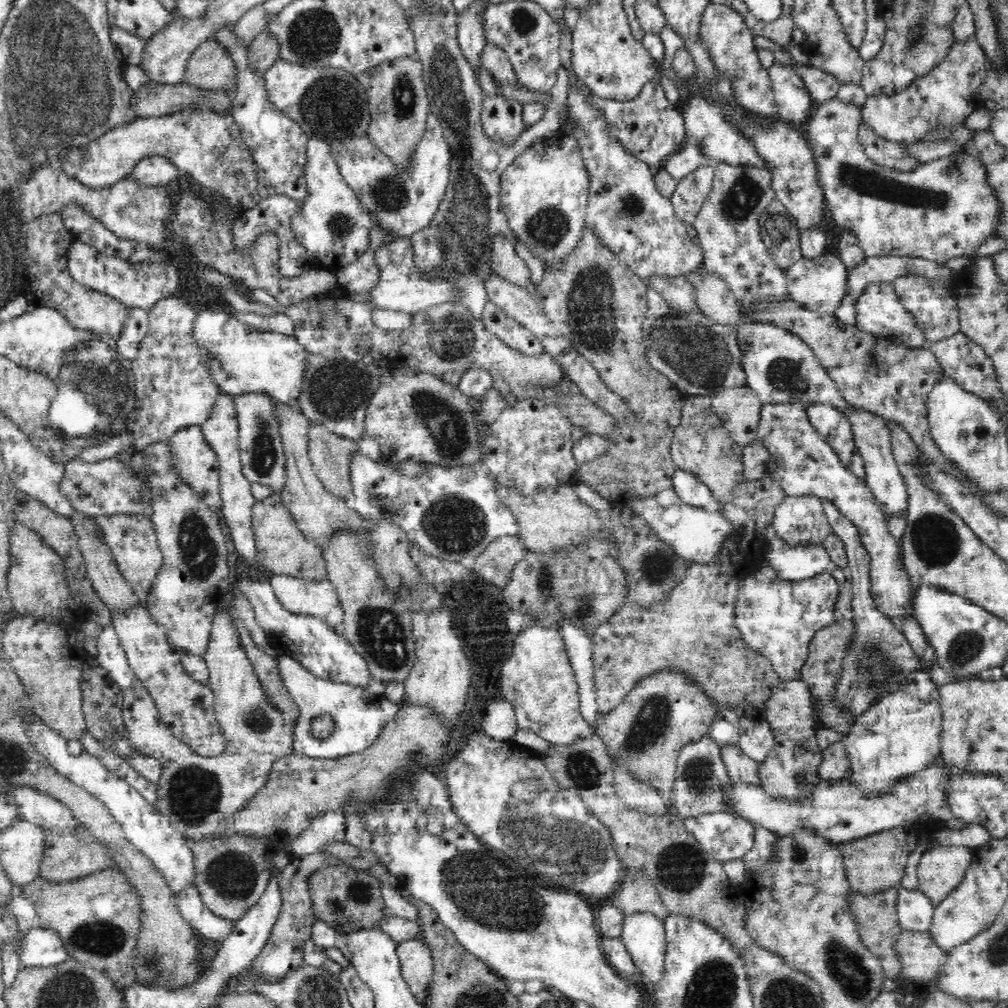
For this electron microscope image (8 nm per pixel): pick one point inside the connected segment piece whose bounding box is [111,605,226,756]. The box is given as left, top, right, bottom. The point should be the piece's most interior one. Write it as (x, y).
(186, 706)

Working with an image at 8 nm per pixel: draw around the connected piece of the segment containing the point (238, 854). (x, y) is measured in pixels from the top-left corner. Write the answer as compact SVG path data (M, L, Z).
M233 834L228 839L212 839L191 843L193 852L193 860L195 865L195 886L200 892L200 897L204 905L218 917L236 921L258 900L262 894L266 892L266 887L270 883L270 878L275 874L275 865L272 859L272 850L267 846L268 841L254 836L246 836L246 834Z

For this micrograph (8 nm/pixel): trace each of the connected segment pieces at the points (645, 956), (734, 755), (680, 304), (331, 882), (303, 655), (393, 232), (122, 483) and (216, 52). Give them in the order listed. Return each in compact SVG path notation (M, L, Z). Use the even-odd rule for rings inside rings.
M648 912L635 913L633 916L624 918L620 939L625 944L632 960L634 960L634 965L642 971L644 981L646 983L650 982L654 986L660 983L663 976L664 958L667 950L665 923L657 916Z
M739 743L722 745L720 750L730 780L753 785L761 784L759 762L746 756Z
M682 275L677 277L656 277L652 280L650 286L656 292L659 292L674 310L684 312L699 310L695 303L694 287Z
M330 864L310 876L308 888L316 918L328 923L340 934L376 928L379 926L380 920L385 917L384 910L386 907L382 897L381 882L371 876L368 871L356 871L348 867L347 864Z
M239 575L238 590L245 594L255 612L255 620L262 628L271 645L279 654L294 657L306 670L318 678L334 683L350 683L361 686L373 695L384 695L387 684L376 681L370 674L366 659L354 650L349 640L340 631L332 630L318 617L292 613L286 610L275 597L270 581L249 579Z
M434 113L427 114L425 133L413 151L408 168L403 172L395 168L393 160L388 159L368 136L334 142L330 149L346 184L362 201L378 227L384 229L392 238L411 238L415 232L430 224L448 186L452 157L442 123Z
M116 457L91 463L78 458L67 461L60 491L76 511L83 512L89 517L129 514L136 518L149 518L152 515L151 503L143 500L140 479L134 475L132 468L126 467L124 462Z
M216 38L198 45L188 59L183 82L202 90L236 91L238 69Z

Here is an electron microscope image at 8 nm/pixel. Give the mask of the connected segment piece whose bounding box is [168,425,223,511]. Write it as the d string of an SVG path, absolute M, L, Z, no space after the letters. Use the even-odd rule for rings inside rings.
M201 426L185 427L176 432L169 438L168 447L170 447L170 457L172 457L174 469L182 477L183 482L186 482L211 509L219 511L223 501L219 492L218 459L212 447L206 442Z

